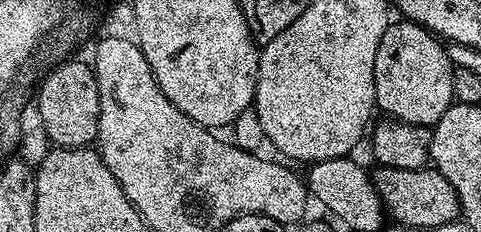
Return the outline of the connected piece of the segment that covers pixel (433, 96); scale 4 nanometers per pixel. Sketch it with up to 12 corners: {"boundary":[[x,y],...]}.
{"boundary":[[393,21],[374,55],[376,110],[436,125],[454,104],[445,43]]}

